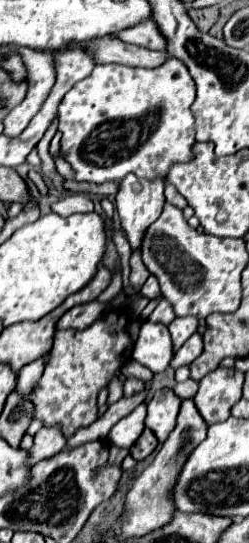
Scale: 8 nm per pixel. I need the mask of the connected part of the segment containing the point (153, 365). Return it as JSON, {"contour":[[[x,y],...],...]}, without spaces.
{"contour":[[[145,323],[139,331],[131,357],[141,365],[149,367],[153,373],[161,373],[169,369],[173,359],[173,341],[167,325]]]}

